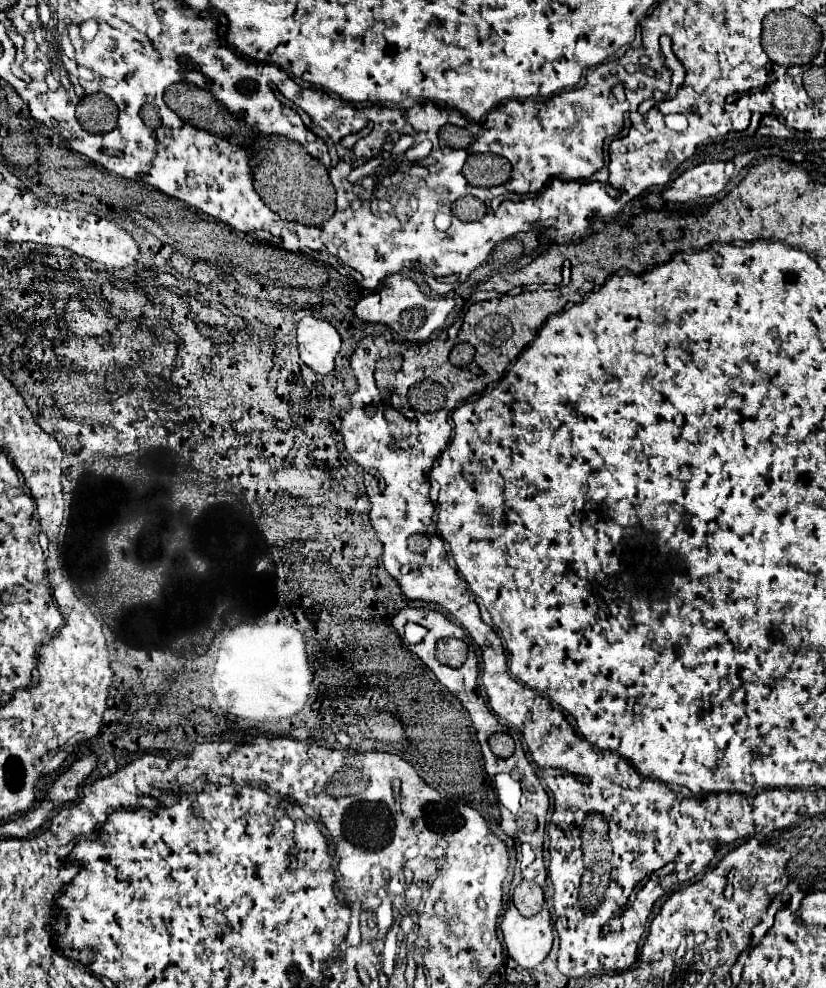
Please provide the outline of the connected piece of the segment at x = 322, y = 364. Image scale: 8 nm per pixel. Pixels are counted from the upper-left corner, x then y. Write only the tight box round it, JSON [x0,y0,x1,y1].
[298,316,340,374]

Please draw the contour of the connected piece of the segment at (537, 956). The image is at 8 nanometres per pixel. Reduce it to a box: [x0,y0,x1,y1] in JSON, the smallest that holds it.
[502,904,554,970]

